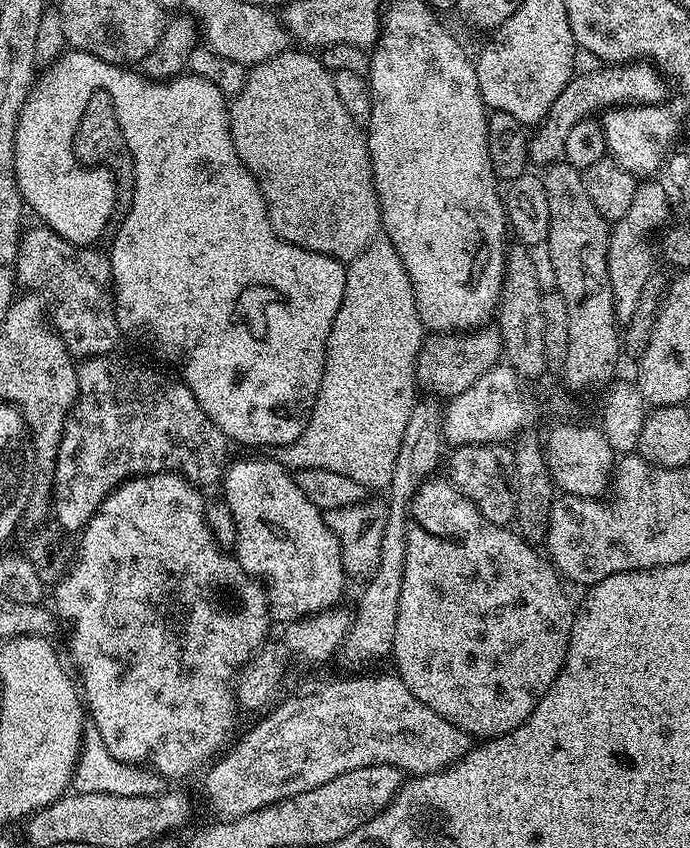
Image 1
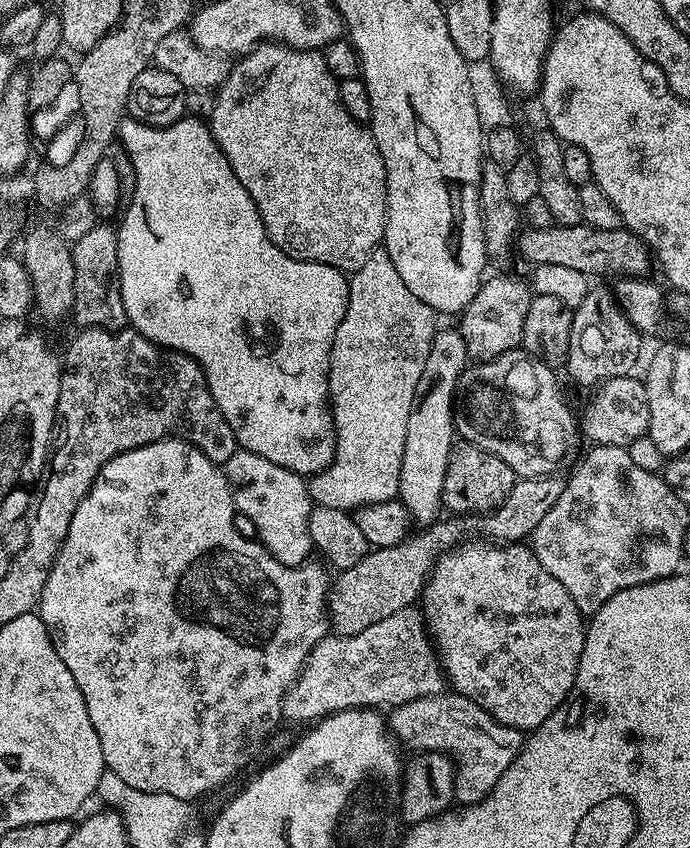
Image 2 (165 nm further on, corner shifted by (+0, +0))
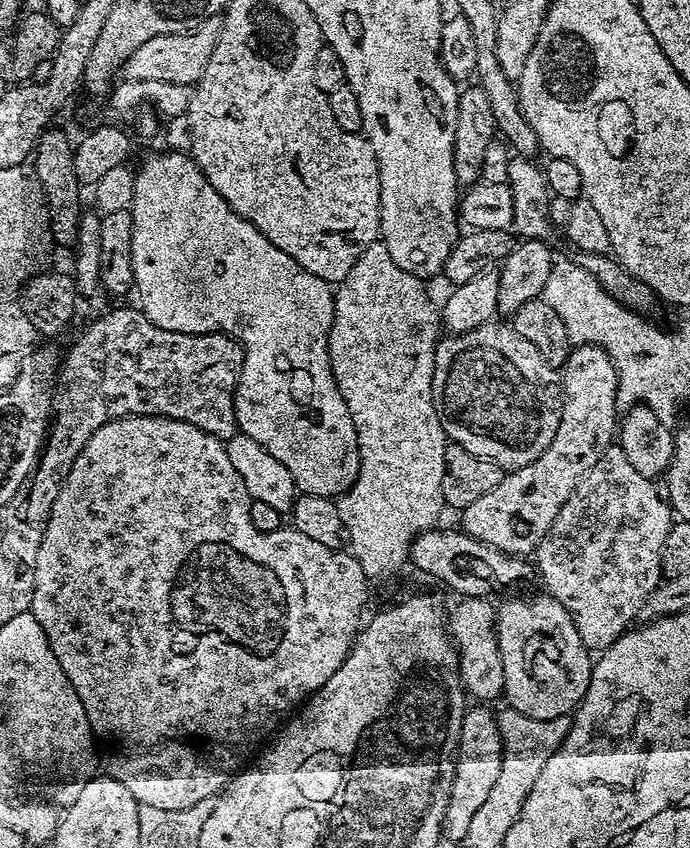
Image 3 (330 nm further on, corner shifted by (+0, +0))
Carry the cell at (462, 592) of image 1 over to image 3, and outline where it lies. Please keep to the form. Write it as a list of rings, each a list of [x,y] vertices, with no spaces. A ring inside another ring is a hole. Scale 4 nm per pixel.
[[[547,594],[540,596],[516,596],[513,600],[504,600],[496,611],[496,641],[500,647],[502,670],[504,671],[504,690],[502,693],[507,707],[518,710],[530,718],[549,720],[559,716],[568,716],[580,703],[590,686],[590,674],[594,663],[588,647],[578,638],[574,630],[574,618],[558,601]]]

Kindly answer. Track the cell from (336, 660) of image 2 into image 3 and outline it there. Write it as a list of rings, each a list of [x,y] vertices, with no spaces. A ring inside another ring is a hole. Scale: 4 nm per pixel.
[[[470,596],[461,599],[446,616],[448,635],[458,645],[460,653],[460,683],[469,697],[476,702],[492,702],[504,690],[504,671],[500,647],[496,641],[496,611],[491,599]]]

